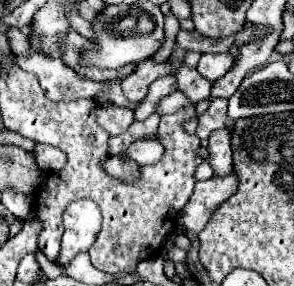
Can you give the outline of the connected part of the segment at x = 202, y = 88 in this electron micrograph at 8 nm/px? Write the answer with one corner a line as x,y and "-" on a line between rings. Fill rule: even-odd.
185,62
177,68
175,78
177,78
177,90
179,90
179,92
195,94
195,100
205,100
205,96
209,96
209,90
211,90
211,86
213,86
209,80
205,80
205,78
197,72
197,68
187,66

